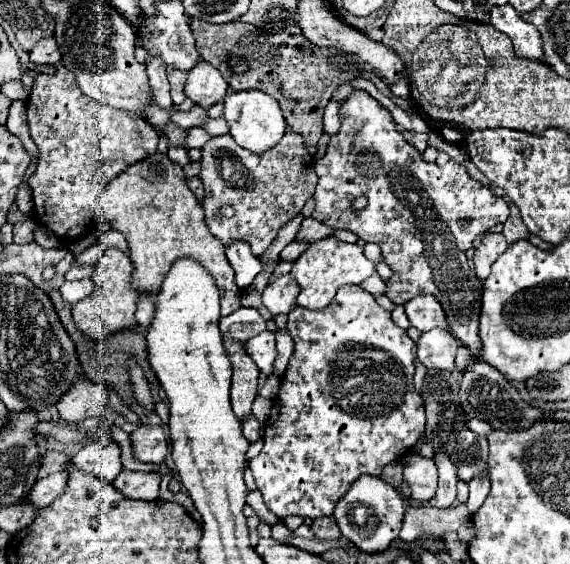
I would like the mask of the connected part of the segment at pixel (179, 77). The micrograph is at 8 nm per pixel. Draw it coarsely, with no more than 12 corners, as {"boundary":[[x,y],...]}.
{"boundary":[[167,66],[171,98],[175,104],[185,100],[183,84],[187,72]]}

